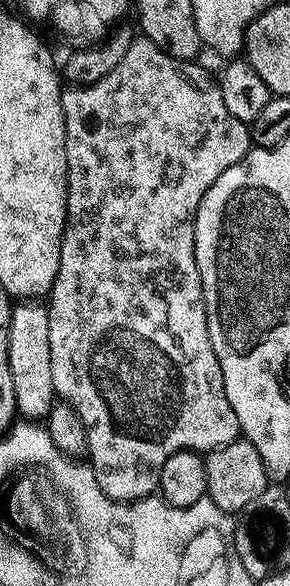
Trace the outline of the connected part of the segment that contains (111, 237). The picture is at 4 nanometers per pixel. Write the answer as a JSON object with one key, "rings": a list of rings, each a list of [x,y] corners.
{"rings":[[[140,37],[132,42],[130,49],[126,49],[122,61],[118,61],[118,65],[114,65],[114,69],[110,69],[110,73],[106,73],[101,79],[93,83],[65,86],[60,92],[62,113],[66,117],[68,204],[64,206],[64,236],[62,237],[60,268],[56,274],[56,280],[52,286],[52,290],[46,299],[48,320],[50,321],[50,377],[54,377],[54,389],[56,390],[57,396],[59,396],[63,402],[69,403],[78,413],[78,417],[82,417],[82,425],[86,429],[86,437],[88,438],[87,458],[90,460],[92,468],[94,469],[94,477],[98,477],[98,485],[108,497],[119,503],[133,503],[136,499],[145,499],[147,495],[153,494],[160,486],[160,474],[162,473],[162,465],[166,465],[166,457],[170,457],[179,451],[199,451],[201,453],[207,453],[214,450],[215,447],[230,445],[230,441],[241,438],[238,417],[234,417],[234,409],[230,409],[230,401],[226,401],[226,389],[222,381],[222,369],[218,365],[218,357],[214,357],[214,345],[210,345],[210,337],[206,329],[206,309],[204,308],[204,298],[202,297],[202,283],[200,281],[200,274],[198,273],[196,258],[194,257],[194,221],[196,220],[196,210],[202,201],[206,189],[218,179],[220,174],[225,171],[227,167],[234,165],[253,146],[252,132],[249,124],[238,121],[238,117],[234,117],[230,113],[230,109],[226,109],[226,101],[222,101],[219,82],[217,82],[213,76],[211,79],[202,68],[192,66],[196,65],[189,65],[185,60],[170,57],[166,53],[162,53],[162,49],[158,49],[158,45],[154,45],[149,39]]]}

